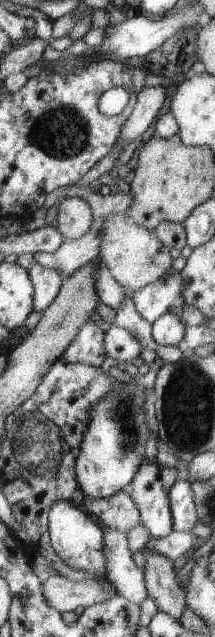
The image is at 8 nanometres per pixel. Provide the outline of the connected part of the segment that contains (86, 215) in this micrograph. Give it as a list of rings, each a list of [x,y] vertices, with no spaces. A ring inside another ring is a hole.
[[[65,196],[57,206],[57,228],[67,239],[80,239],[94,223],[92,205],[79,196]]]

